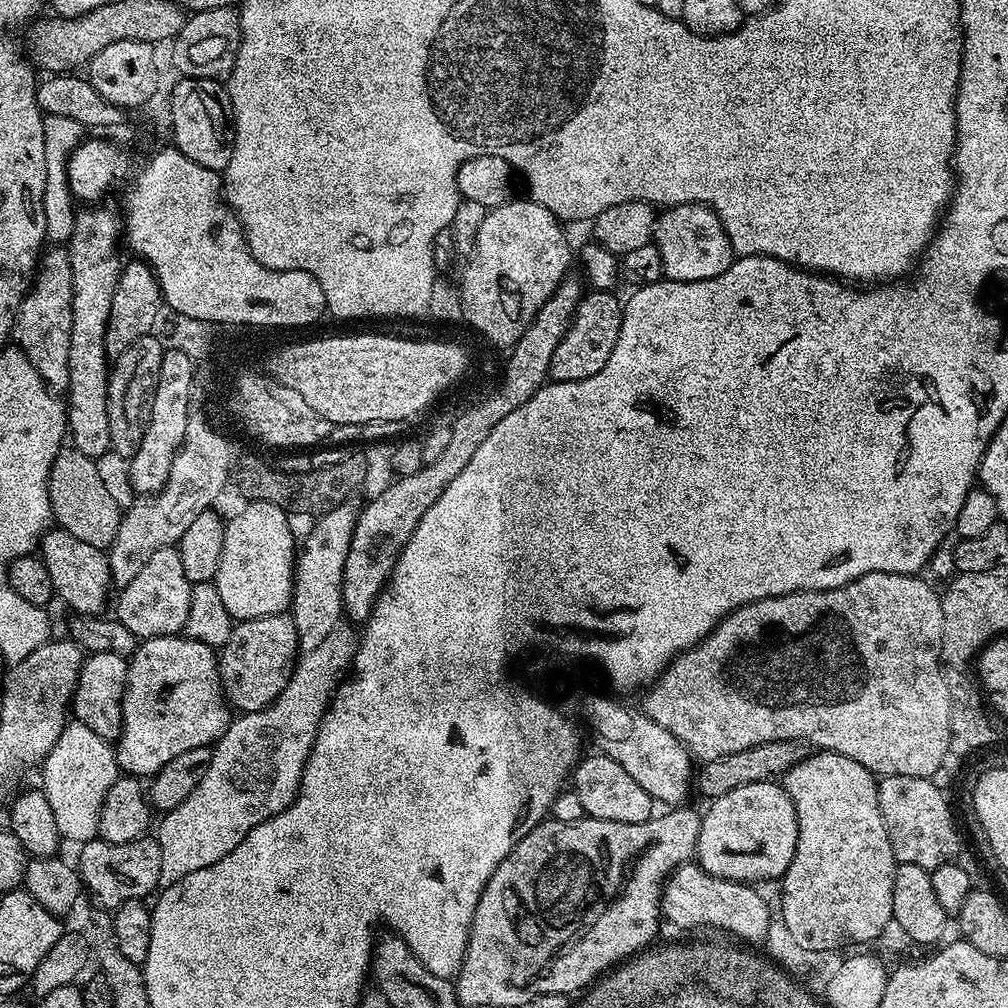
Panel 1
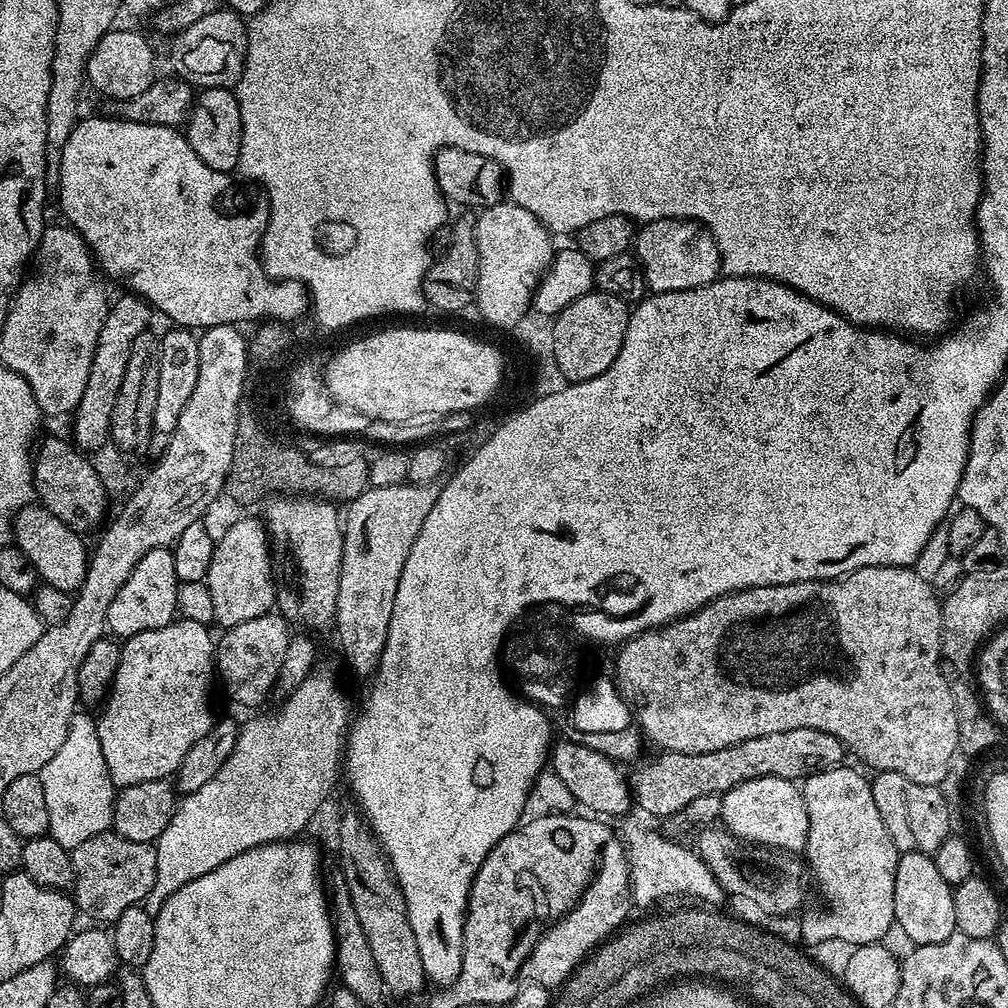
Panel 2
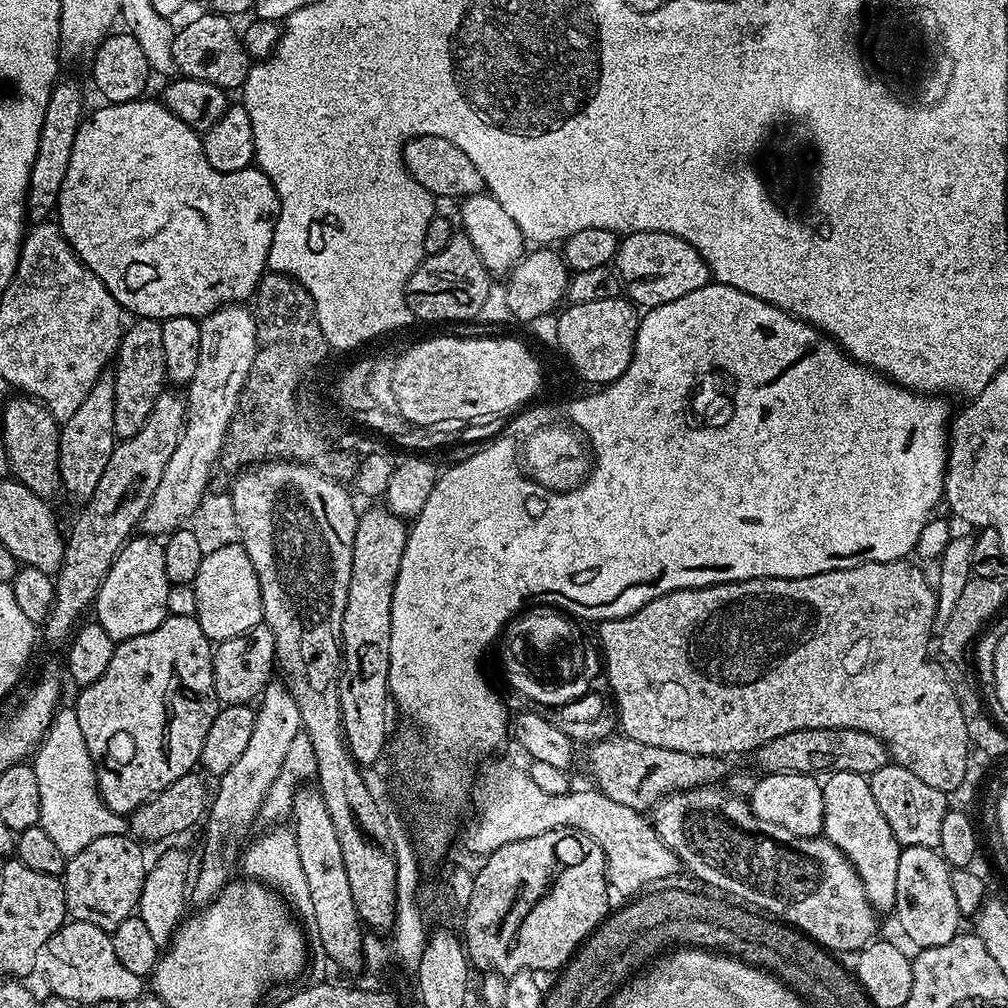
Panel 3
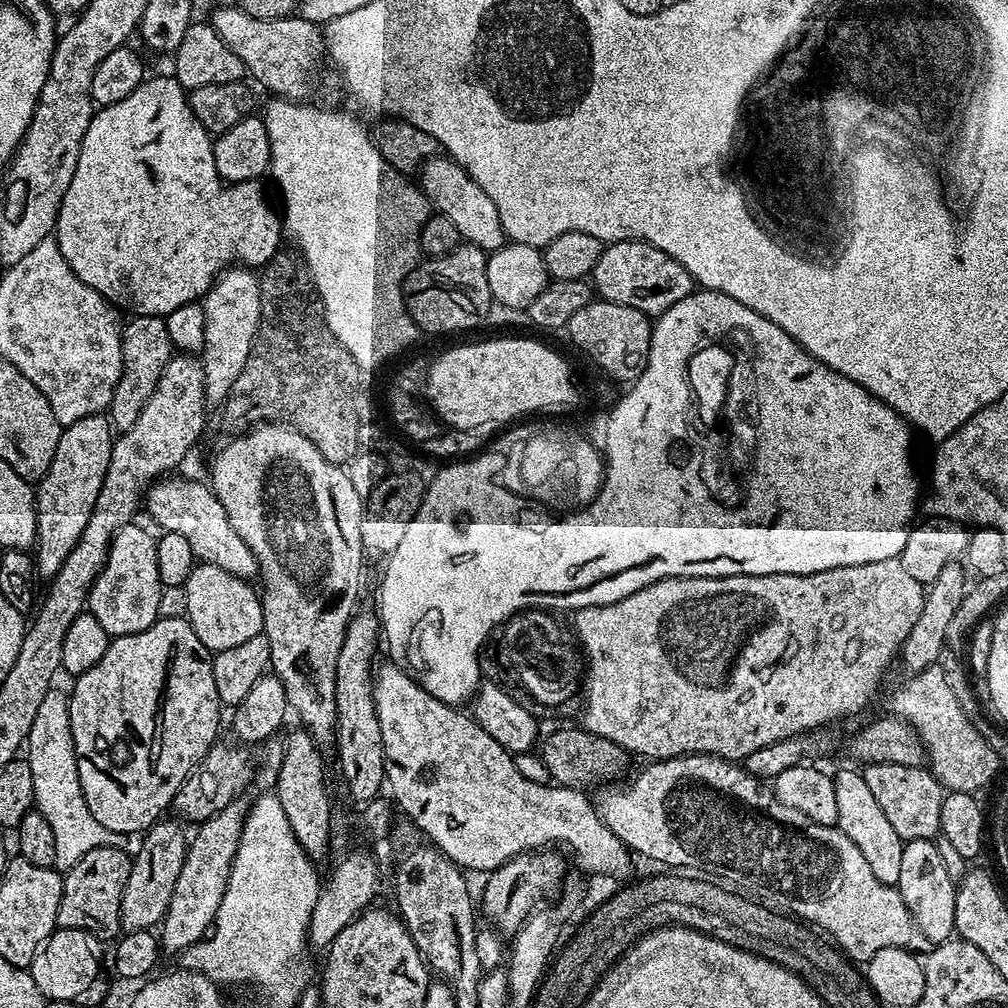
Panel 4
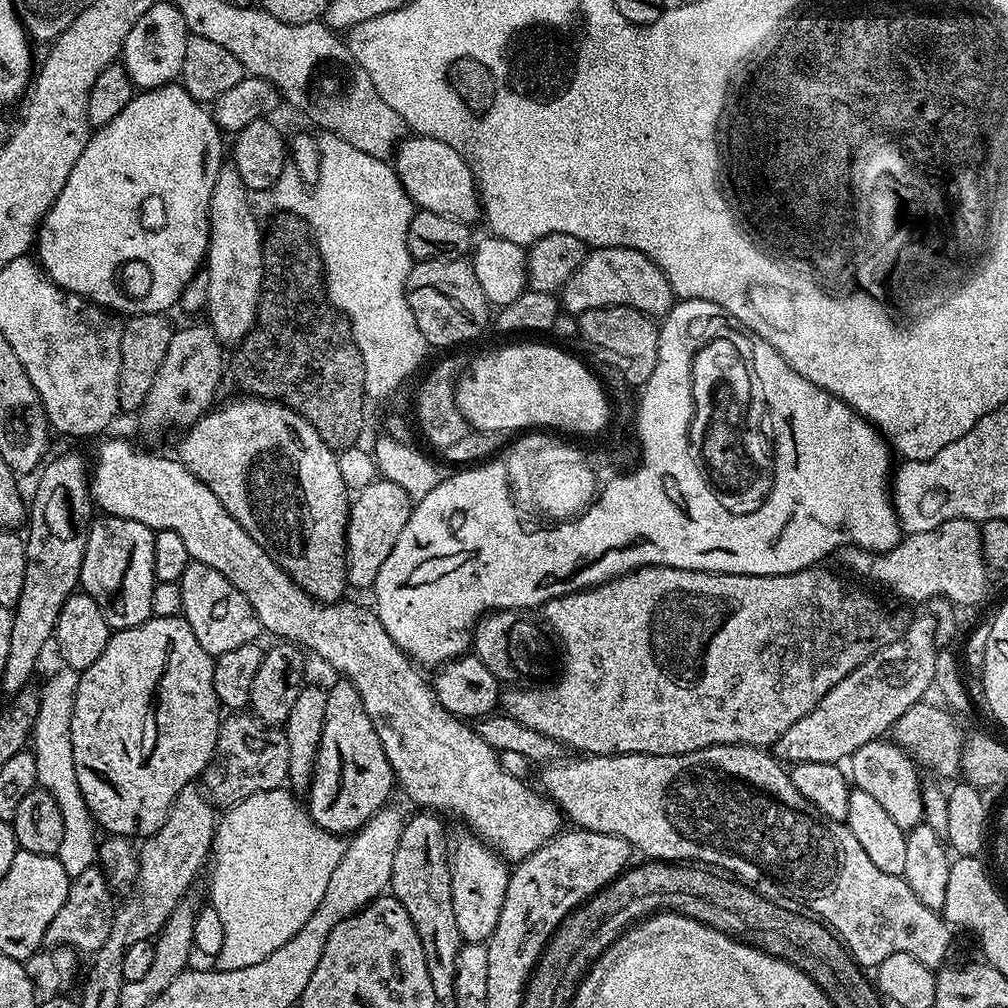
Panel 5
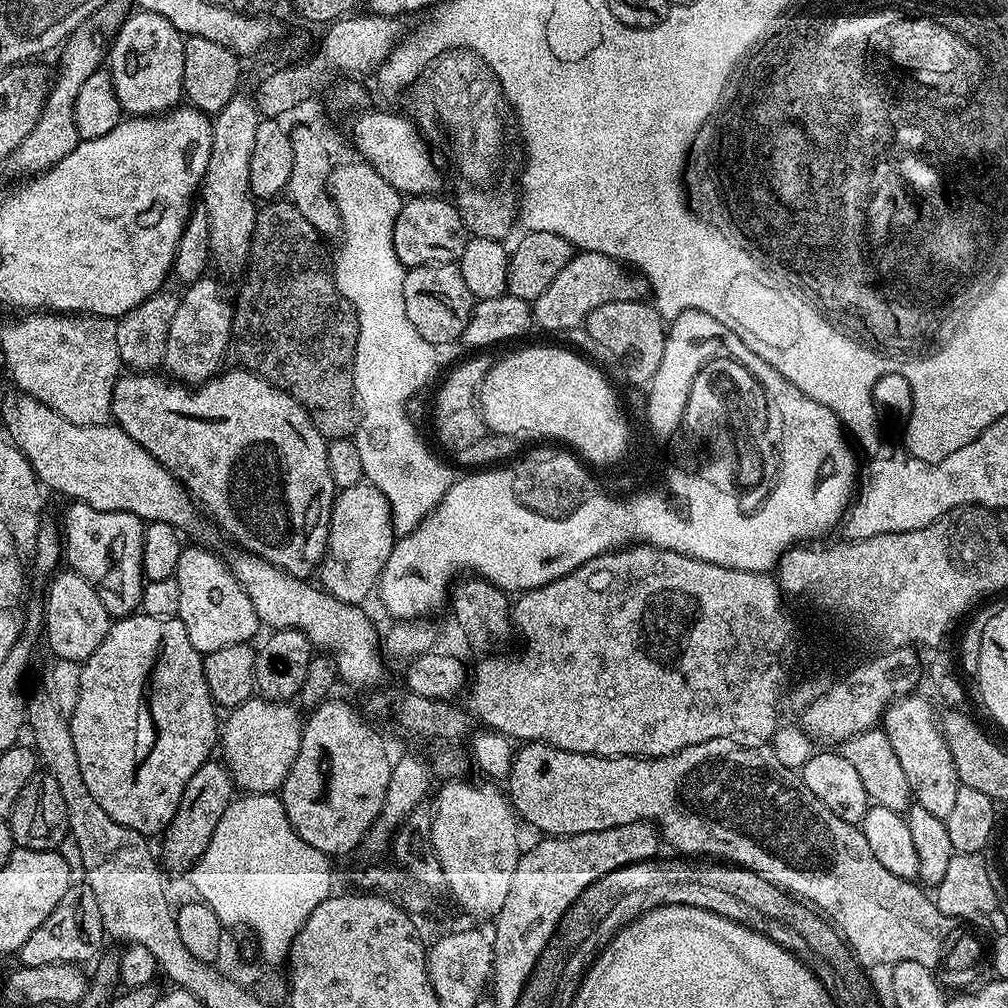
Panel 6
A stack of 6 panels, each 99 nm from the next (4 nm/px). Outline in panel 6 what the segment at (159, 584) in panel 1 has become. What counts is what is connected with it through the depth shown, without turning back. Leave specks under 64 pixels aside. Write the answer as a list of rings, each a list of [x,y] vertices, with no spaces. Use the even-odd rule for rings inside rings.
[[[79,502],[69,503],[64,512],[62,539],[64,556],[74,571],[102,598],[109,617],[131,616],[140,607],[142,590],[145,586],[142,570],[142,538],[145,521],[139,520],[132,512],[111,512],[94,510]]]

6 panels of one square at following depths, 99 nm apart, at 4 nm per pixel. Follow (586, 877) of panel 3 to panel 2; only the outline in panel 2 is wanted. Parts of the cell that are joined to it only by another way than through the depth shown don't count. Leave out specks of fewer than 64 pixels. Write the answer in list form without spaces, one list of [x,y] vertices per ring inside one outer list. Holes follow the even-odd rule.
[[[625,843],[608,844],[608,852],[604,852],[604,864],[594,864],[592,892],[584,896],[580,912],[572,912],[572,916],[568,916],[568,920],[564,920],[564,924],[560,924],[560,928],[556,928],[556,932],[552,932],[552,936],[540,944],[540,948],[536,948],[536,956],[528,960],[528,968],[524,968],[528,984],[547,988],[563,985],[581,961],[627,921],[626,916],[631,908],[631,865]]]

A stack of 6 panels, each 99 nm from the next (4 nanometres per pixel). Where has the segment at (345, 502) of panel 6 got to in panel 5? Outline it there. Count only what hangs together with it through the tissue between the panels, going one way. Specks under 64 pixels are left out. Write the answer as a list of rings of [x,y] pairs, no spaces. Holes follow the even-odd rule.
[[[377,478],[366,490],[355,493],[348,506],[348,583],[354,589],[371,589],[376,582],[382,562],[390,558],[398,534],[406,530],[406,522],[414,507],[412,497],[394,482]]]

